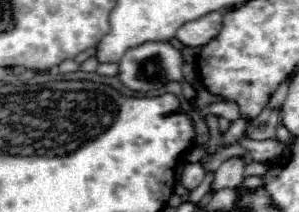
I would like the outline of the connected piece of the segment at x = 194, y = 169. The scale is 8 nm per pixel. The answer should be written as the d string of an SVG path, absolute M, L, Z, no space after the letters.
M187 163L181 175L181 185L187 191L193 191L203 181L203 177L205 177L205 169L199 163Z

